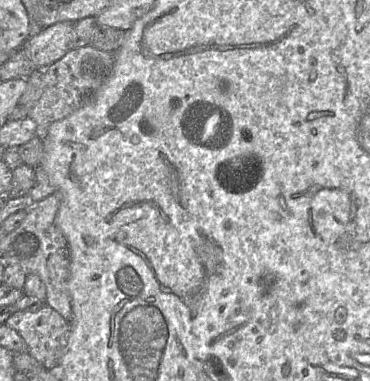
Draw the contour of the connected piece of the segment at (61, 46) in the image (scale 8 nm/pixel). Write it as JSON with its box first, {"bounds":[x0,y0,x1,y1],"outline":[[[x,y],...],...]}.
{"bounds":[20,22,75,70],"outline":[[[59,22],[31,36],[20,48],[36,70],[45,70],[69,51],[75,23]]]}

